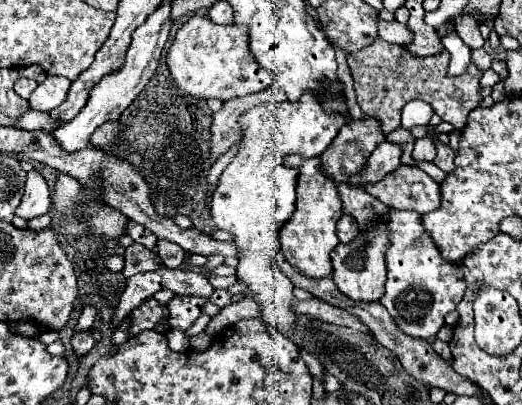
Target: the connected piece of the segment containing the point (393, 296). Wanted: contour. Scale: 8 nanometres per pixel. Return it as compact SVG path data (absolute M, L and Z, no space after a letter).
M391 210L391 246L387 250L387 282L385 294L379 300L395 324L413 338L431 338L443 324L445 316L453 312L463 298L465 284L457 264L445 262L433 240L421 226L417 212Z

